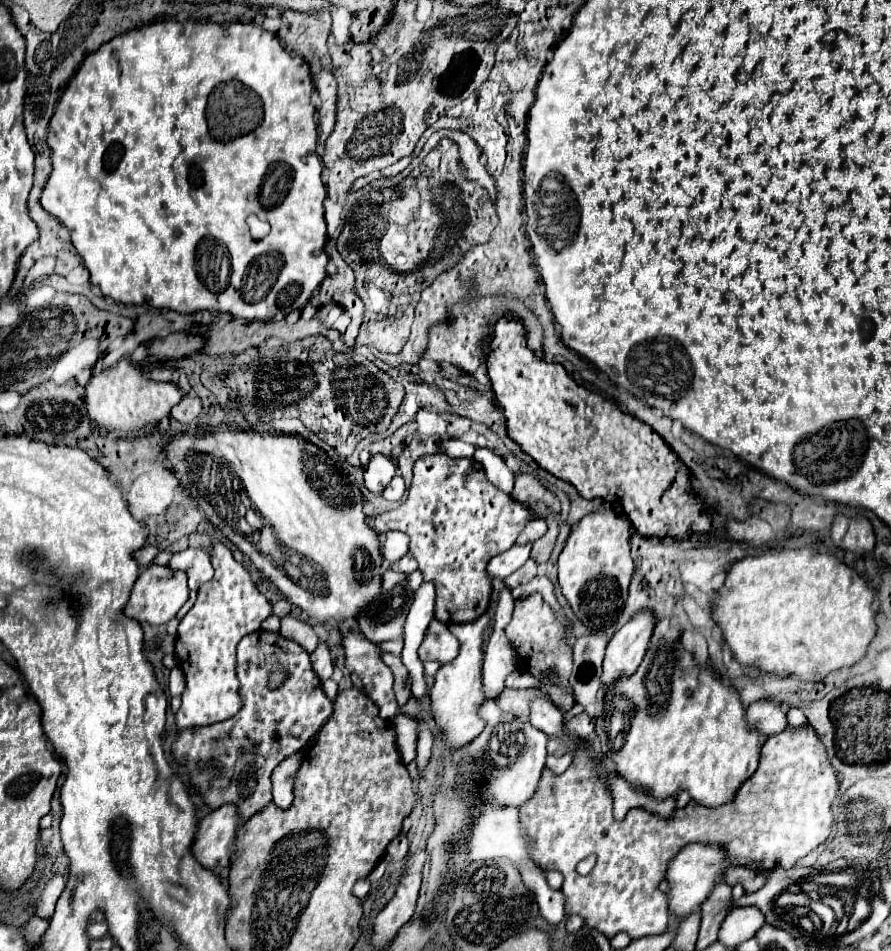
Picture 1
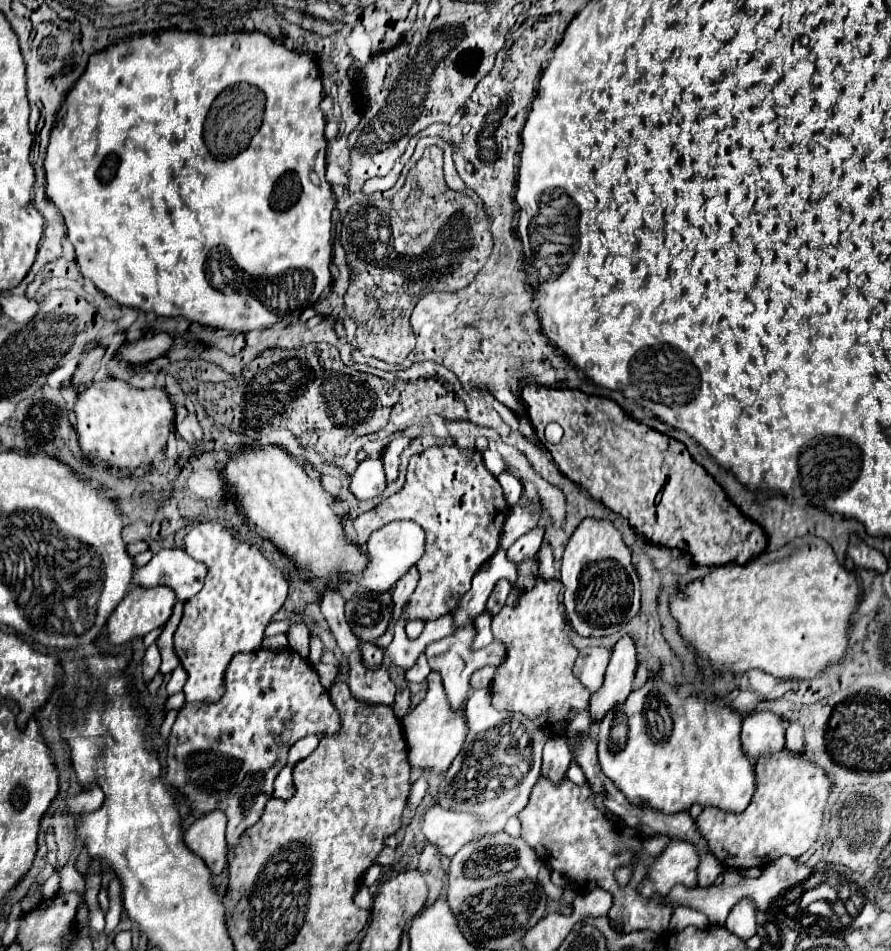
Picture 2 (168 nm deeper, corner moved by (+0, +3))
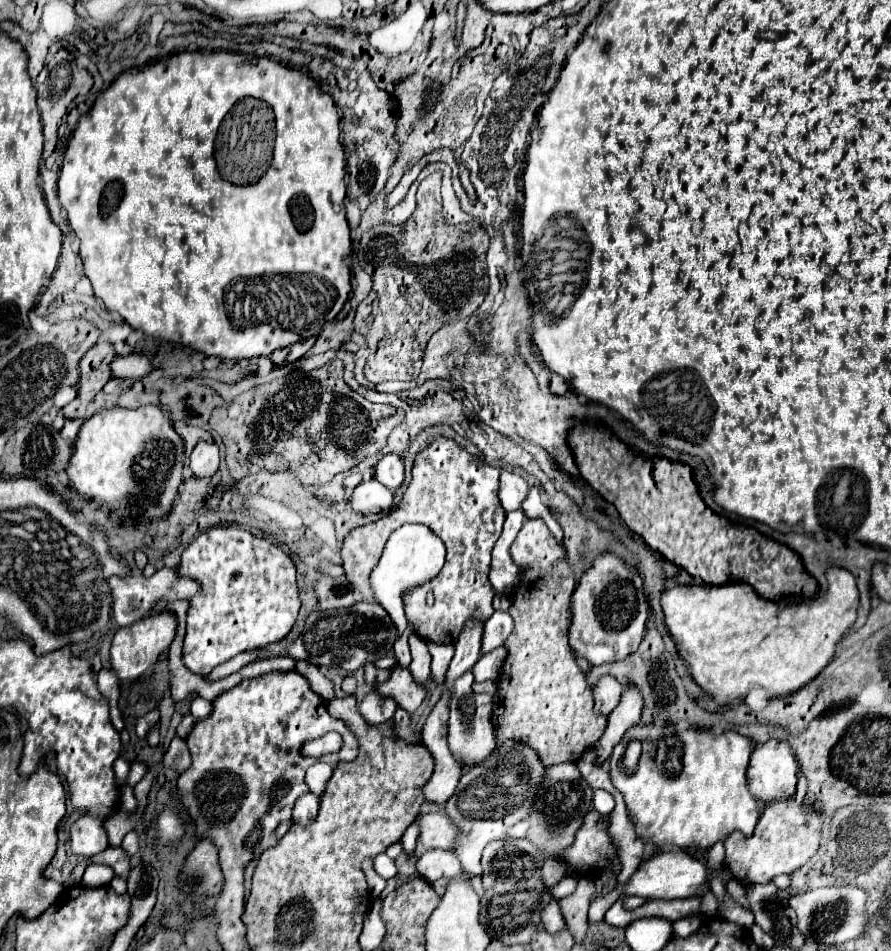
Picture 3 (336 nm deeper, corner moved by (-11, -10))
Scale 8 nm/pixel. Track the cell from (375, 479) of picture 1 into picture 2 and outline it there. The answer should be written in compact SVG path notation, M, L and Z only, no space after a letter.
M365 459L351 475L351 493L357 499L375 499L385 489L385 471L381 459Z

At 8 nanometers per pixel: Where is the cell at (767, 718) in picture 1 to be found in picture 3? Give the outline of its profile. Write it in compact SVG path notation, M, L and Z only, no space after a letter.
M770 738L764 744L756 744L748 766L748 788L758 802L782 800L796 792L796 774L800 766L786 740Z

